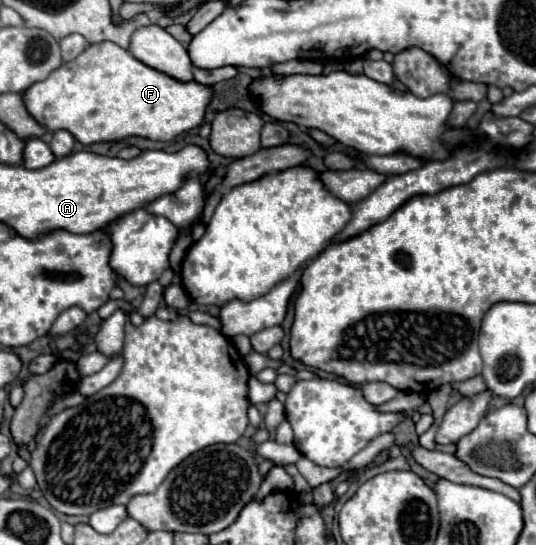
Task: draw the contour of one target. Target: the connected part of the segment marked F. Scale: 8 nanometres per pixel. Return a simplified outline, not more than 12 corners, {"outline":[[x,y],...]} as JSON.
{"outline":[[116,43],[88,45],[24,91],[82,145],[172,141],[214,87]]}

